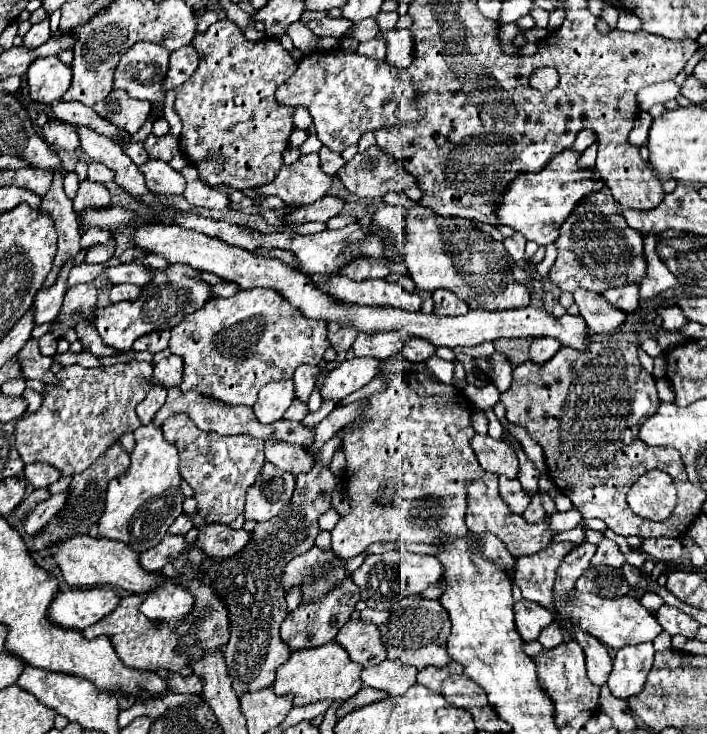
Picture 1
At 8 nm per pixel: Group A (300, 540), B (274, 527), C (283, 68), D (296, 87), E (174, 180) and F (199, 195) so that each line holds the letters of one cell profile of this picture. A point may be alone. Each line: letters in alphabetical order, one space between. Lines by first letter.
A B
C
D
E
F

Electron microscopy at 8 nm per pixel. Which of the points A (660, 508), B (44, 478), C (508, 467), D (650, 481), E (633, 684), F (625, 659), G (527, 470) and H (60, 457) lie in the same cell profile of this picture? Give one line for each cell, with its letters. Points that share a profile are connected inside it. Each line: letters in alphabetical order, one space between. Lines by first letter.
A D
B
C
E F
G
H

